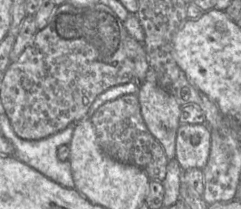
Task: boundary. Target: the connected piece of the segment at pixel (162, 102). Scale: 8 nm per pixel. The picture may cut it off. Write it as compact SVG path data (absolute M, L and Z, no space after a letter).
M151 69L139 85L137 96L148 130L162 145L167 159L175 159L176 134L180 126L182 106L158 85L155 73Z

